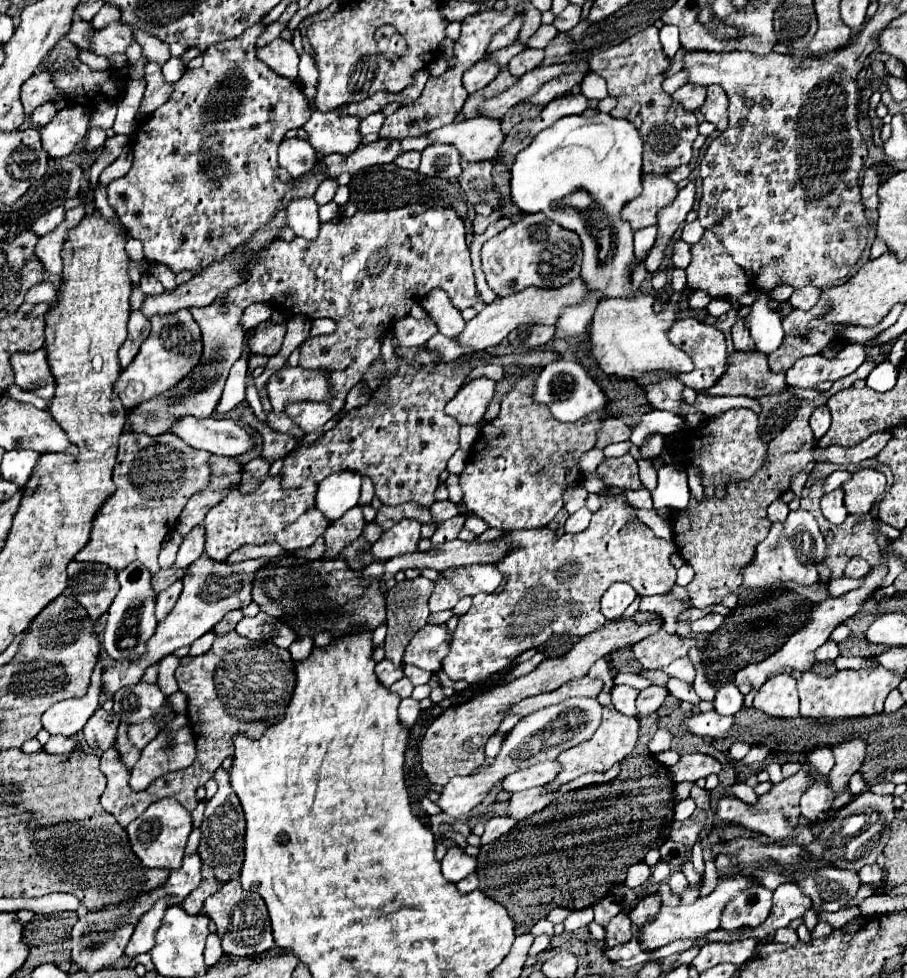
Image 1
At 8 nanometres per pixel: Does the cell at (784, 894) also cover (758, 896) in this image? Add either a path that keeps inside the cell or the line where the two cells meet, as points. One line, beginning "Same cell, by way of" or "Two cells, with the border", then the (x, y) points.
Two cells, with the border (720, 930), (727, 930), (731, 932), (734, 930), (740, 930), (742, 928), (760, 927), (767, 920), (767, 917), (771, 912), (772, 892)

